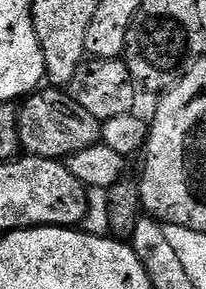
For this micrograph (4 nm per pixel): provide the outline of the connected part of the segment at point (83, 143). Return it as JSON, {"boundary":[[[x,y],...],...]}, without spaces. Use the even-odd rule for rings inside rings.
{"boundary":[[[43,87],[22,102],[21,149],[24,154],[57,161],[72,157],[85,147],[98,145],[100,141],[101,122],[73,100],[70,92],[59,87]]]}

